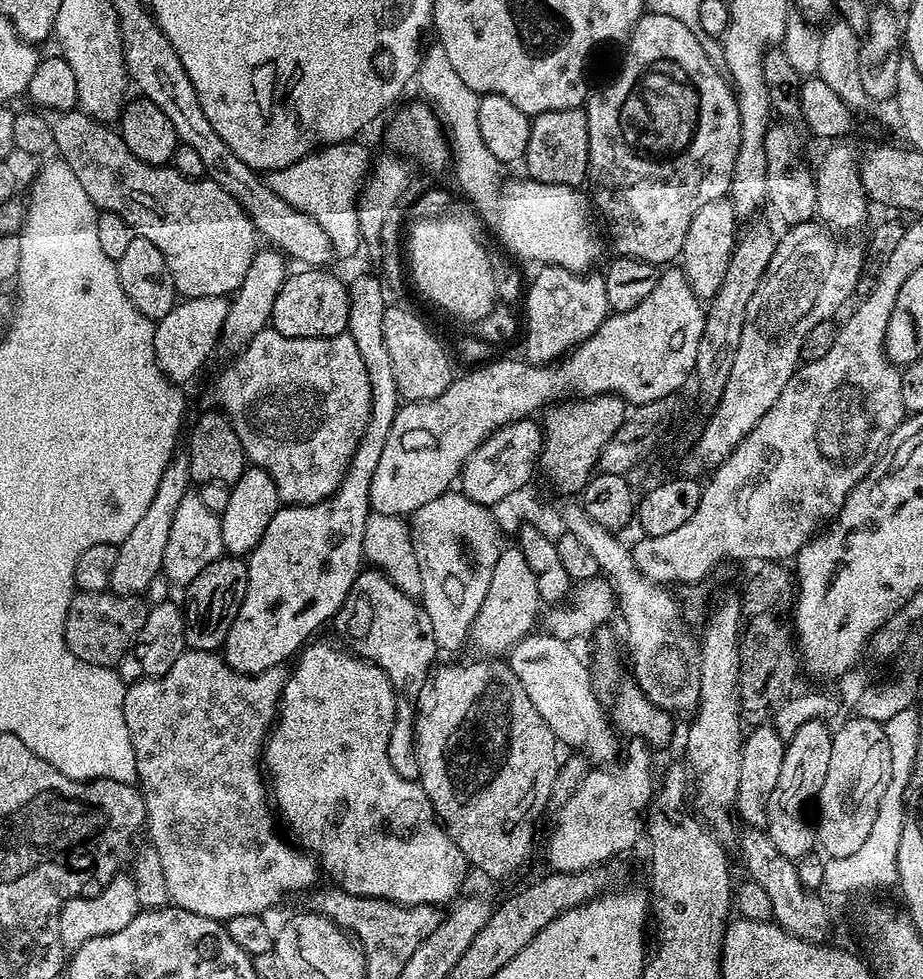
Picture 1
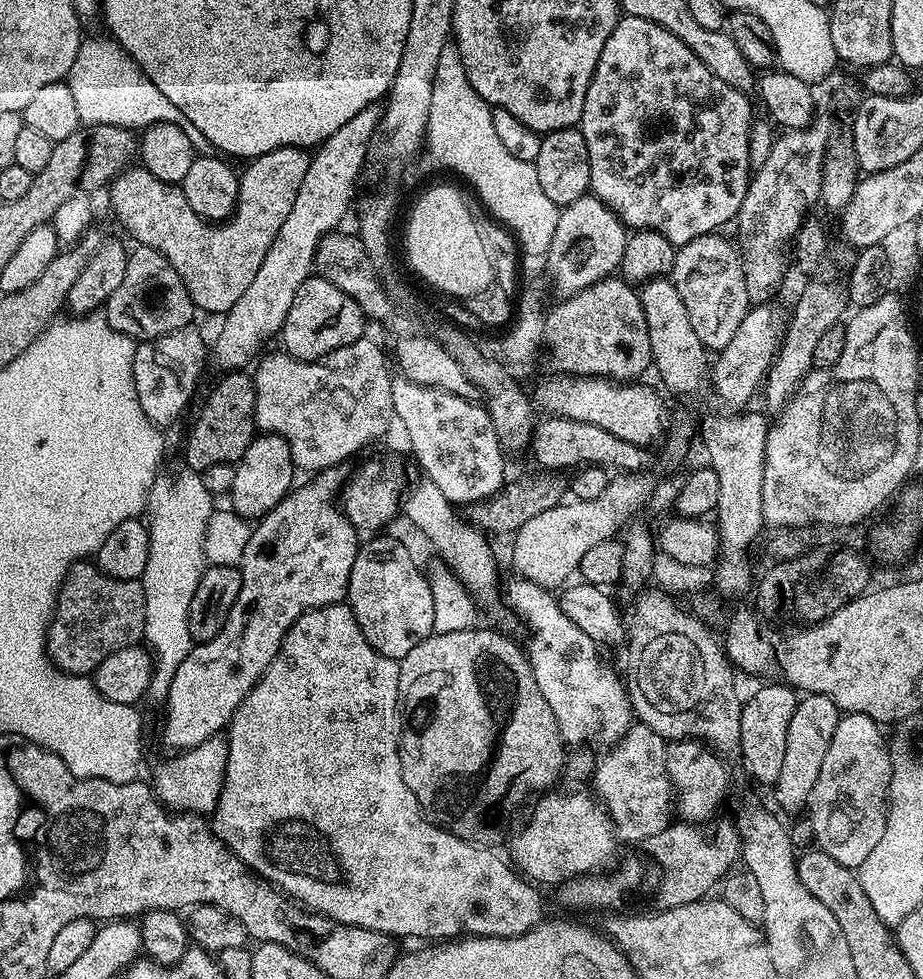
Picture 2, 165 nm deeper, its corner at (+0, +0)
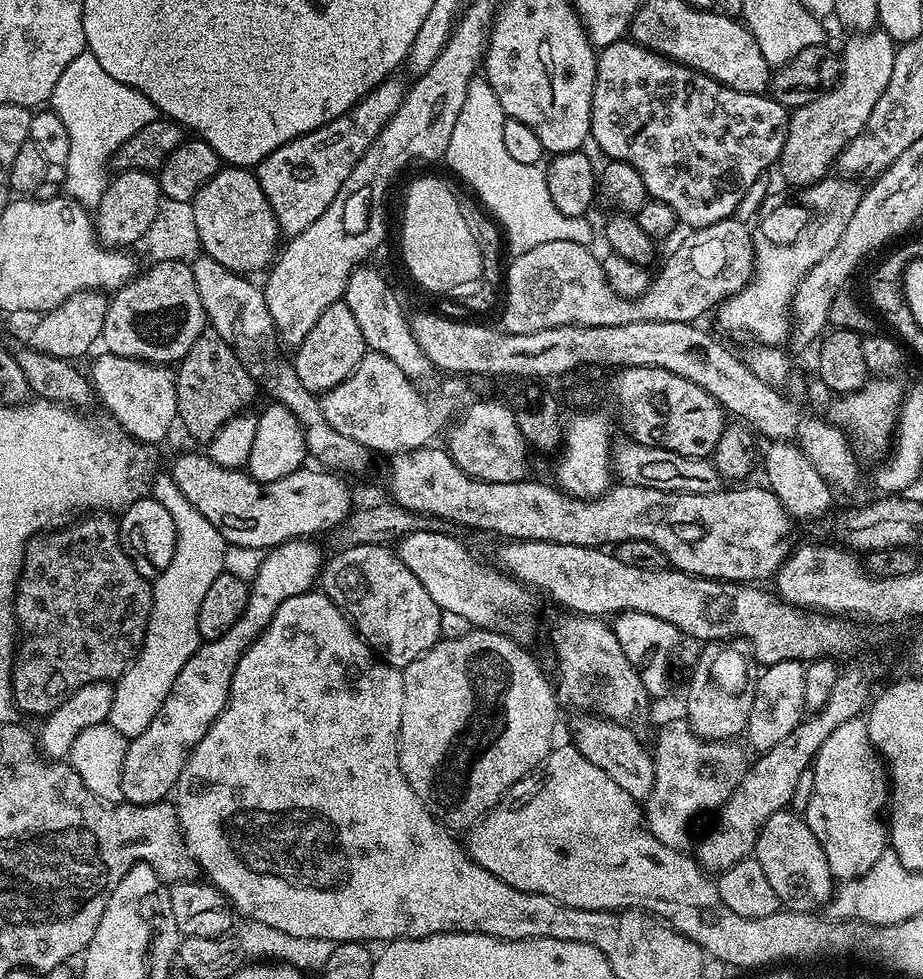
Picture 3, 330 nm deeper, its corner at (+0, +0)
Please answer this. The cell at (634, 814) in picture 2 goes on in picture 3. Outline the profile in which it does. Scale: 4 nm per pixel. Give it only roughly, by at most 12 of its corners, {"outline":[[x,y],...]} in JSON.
{"outline":[[661,726],[642,804],[658,842],[687,849],[692,819],[719,810],[750,767],[735,739]]}

